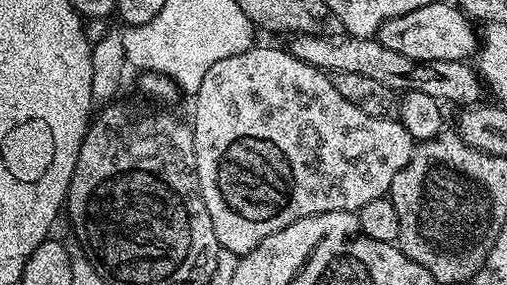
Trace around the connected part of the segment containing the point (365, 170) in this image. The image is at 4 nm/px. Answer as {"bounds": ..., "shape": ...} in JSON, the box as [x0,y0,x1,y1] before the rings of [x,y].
{"bounds":[193,45,415,257],"shape":[[[254,45],[249,51],[239,53],[238,56],[226,57],[218,61],[207,70],[199,91],[195,94],[193,103],[193,140],[195,141],[195,161],[197,162],[197,176],[199,177],[199,189],[203,197],[203,205],[207,205],[207,213],[211,213],[211,225],[215,229],[215,237],[218,244],[224,250],[235,253],[238,257],[247,254],[259,241],[271,237],[271,233],[279,233],[287,225],[299,221],[303,217],[311,217],[319,213],[331,213],[332,211],[360,211],[367,201],[386,198],[389,194],[391,181],[395,181],[395,173],[407,165],[413,156],[415,140],[407,129],[397,119],[380,119],[379,117],[367,117],[363,109],[351,105],[347,97],[335,89],[332,78],[318,67],[307,65],[307,61],[299,61],[299,58],[284,46],[260,47]]]}

